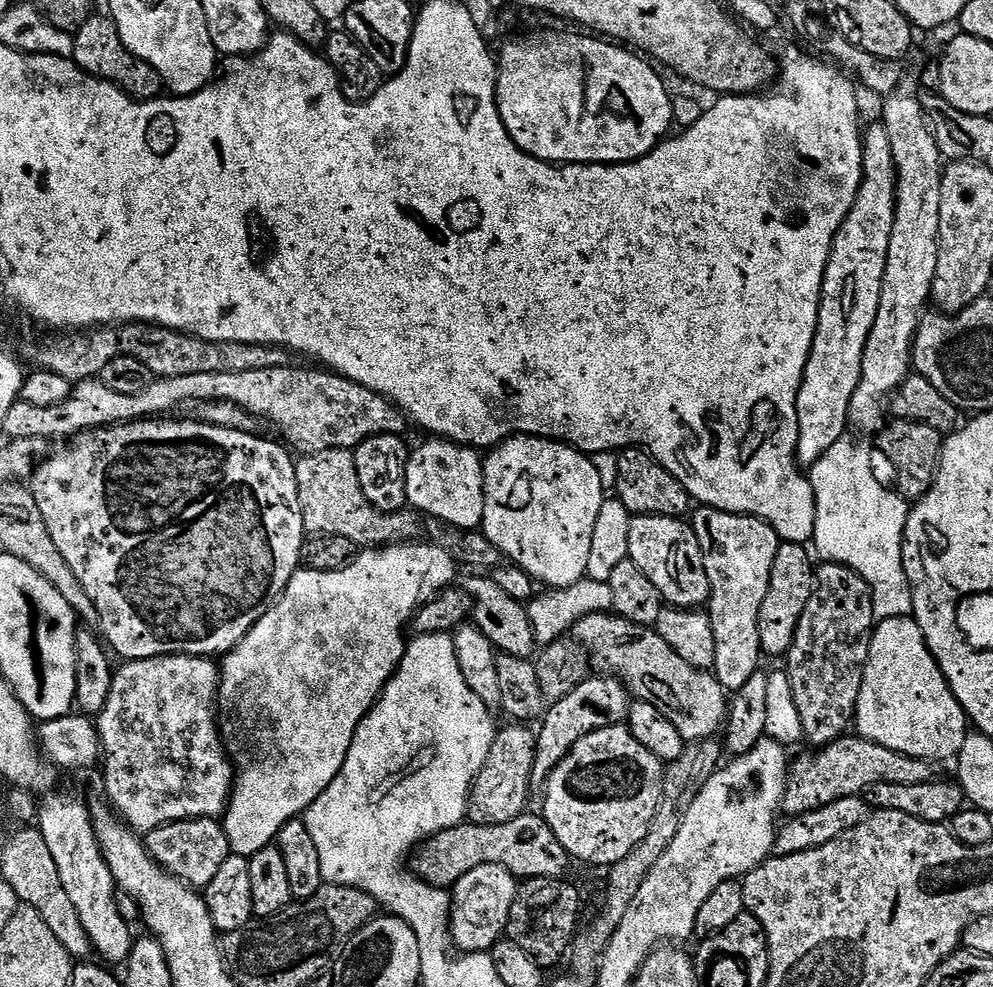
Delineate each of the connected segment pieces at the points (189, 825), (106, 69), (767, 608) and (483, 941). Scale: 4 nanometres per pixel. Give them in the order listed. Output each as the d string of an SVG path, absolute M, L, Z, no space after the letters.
M194 818L170 822L166 826L158 826L143 837L144 847L152 855L153 860L171 875L177 876L190 888L203 890L218 875L222 862L230 854L228 839L224 833L224 825L219 819Z
M94 14L88 19L86 26L74 33L72 41L74 50L71 59L76 61L81 70L89 76L101 76L103 80L117 84L133 100L155 100L165 91L164 79L158 74L158 70L154 70L150 62L142 62L142 58L135 56L124 45L118 34L118 26L107 15Z
M784 542L781 543L778 554L774 554L770 590L766 590L766 602L762 602L762 610L758 614L758 638L761 653L765 657L787 657L794 642L798 618L802 618L802 610L806 610L806 602L810 602L810 594L816 581L814 563L812 564L811 558L808 557L808 550L805 545Z
M483 864L478 866L478 870L470 870L470 874L463 876L454 889L450 917L451 943L461 953L488 952L505 935L517 891L517 877L510 875L502 866Z

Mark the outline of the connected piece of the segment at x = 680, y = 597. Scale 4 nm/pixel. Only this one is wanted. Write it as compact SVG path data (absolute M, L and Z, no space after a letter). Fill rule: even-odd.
M633 516L630 526L630 550L632 560L654 587L660 591L665 605L674 608L699 609L707 605L710 582L706 578L706 566L691 523L674 516Z

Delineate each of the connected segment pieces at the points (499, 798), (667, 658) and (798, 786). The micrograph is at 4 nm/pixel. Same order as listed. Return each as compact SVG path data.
M512 722L509 728L501 727L494 738L494 746L490 746L490 754L486 754L486 762L472 784L468 793L467 819L474 824L497 824L510 822L510 818L518 818L529 807L528 795L534 791L532 771L536 757L536 732L527 723Z
M599 612L586 614L574 629L576 643L584 647L597 673L621 680L637 701L654 706L678 726L686 742L711 740L723 729L728 715L729 693L711 672L692 668L657 634L655 627L632 624L622 617Z
M845 734L839 740L812 750L809 756L800 756L797 760L795 757L791 761L782 808L788 816L806 814L810 810L818 810L818 806L830 806L830 802L838 802L838 798L859 796L864 793L866 786L878 786L878 782L890 782L890 786L918 786L918 782L933 779L932 768L929 761L886 750L886 746L878 746L878 742L870 742L859 734Z

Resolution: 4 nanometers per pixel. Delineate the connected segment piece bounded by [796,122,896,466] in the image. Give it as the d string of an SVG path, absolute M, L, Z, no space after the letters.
M876 122L869 128L867 125L862 132L862 143L864 146L862 182L854 198L854 206L850 214L846 214L834 238L832 255L829 256L828 265L824 268L818 326L806 362L804 377L798 390L796 462L801 466L811 466L830 446L834 446L834 442L845 435L844 428L849 427L850 402L862 378L862 354L866 350L866 338L870 338L874 318L878 318L878 298L882 294L882 274L886 274L886 254L890 250L890 230L894 228L896 167L894 166L894 150L890 150L890 134L886 134L883 123Z

